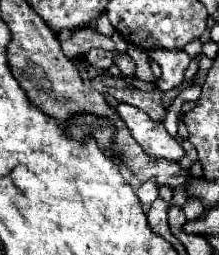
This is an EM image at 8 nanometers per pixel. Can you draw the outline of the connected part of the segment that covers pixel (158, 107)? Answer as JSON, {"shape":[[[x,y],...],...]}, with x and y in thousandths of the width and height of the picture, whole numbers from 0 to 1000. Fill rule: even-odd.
{"shape":[[[493,345],[493,361],[502,361],[530,392],[548,392],[548,400],[575,400],[575,408],[603,408],[603,416],[658,431],[694,471],[749,478],[749,447],[758,447],[758,431],[749,431],[740,408],[731,408],[731,376],[740,376],[740,361],[731,361],[721,345],[712,345],[703,361]]]}

